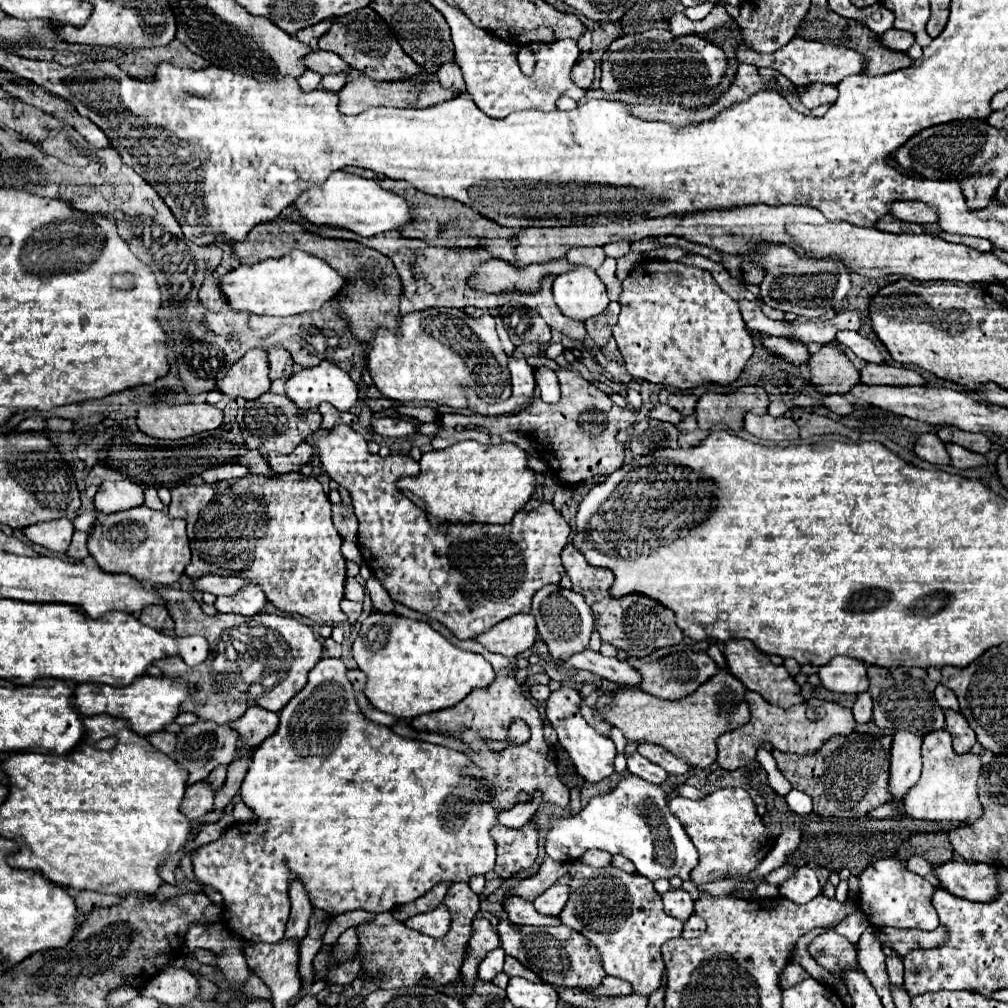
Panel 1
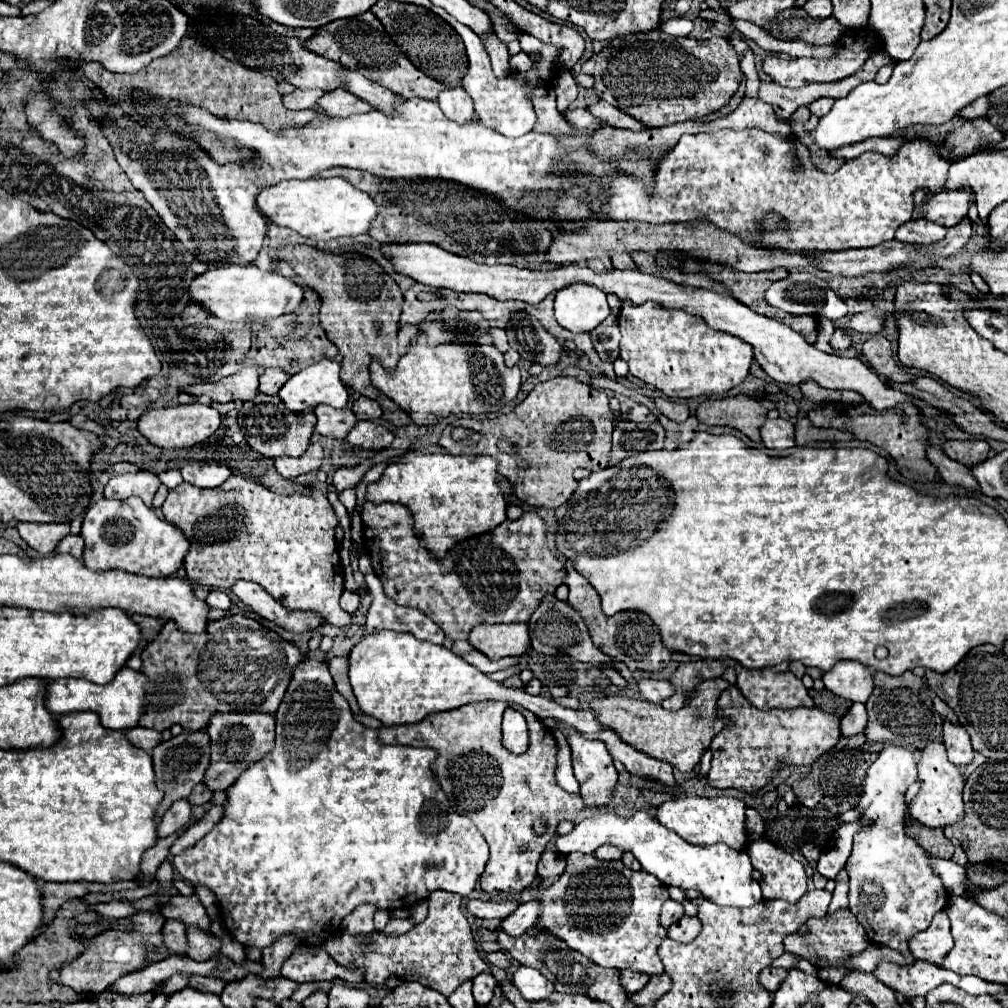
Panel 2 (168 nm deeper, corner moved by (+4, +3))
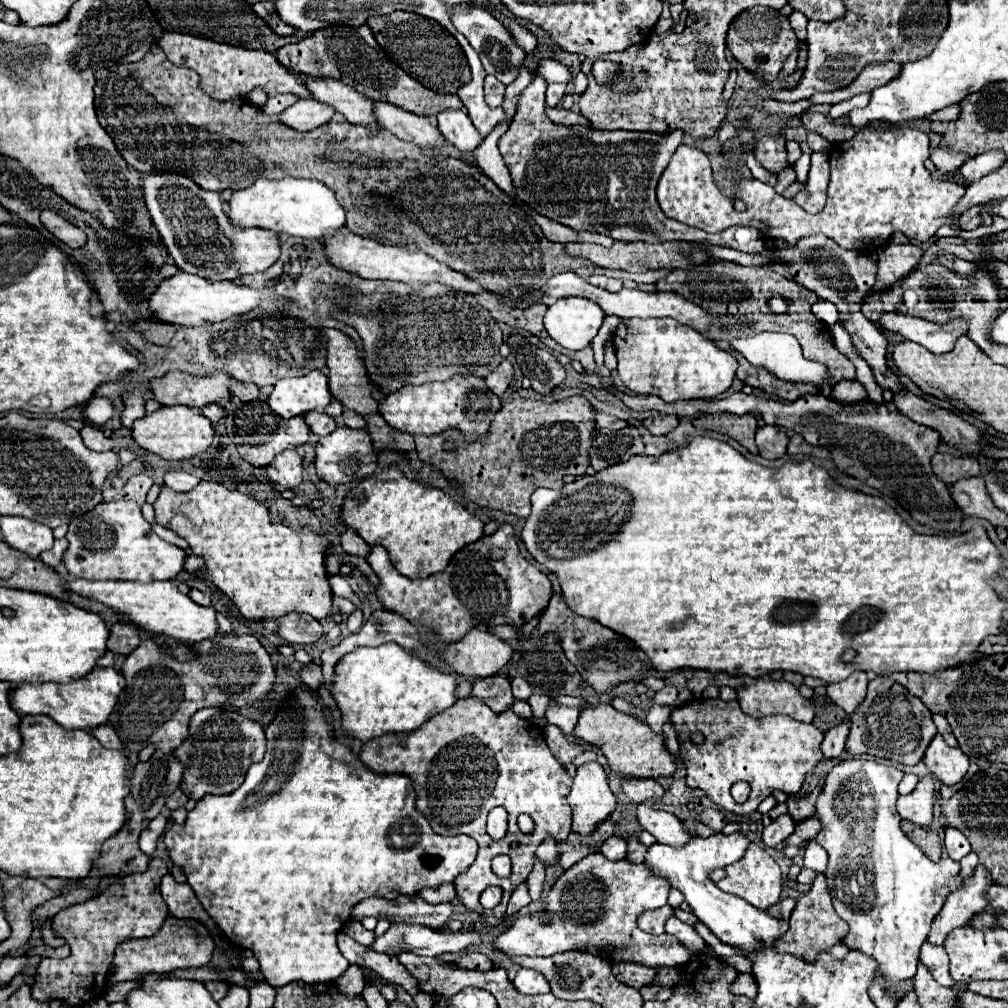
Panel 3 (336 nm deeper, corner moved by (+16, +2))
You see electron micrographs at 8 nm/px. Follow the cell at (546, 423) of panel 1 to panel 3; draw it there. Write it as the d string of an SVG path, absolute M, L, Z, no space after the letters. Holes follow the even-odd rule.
M582 395L552 403L542 399L514 399L496 413L484 441L464 441L456 429L446 429L432 437L416 435L416 451L422 461L432 463L446 477L456 479L470 501L488 509L528 517L534 489L562 489L564 475L586 475L590 467L588 449L596 439L594 415L594 407ZM448 437L456 441L454 451L444 451L442 447Z

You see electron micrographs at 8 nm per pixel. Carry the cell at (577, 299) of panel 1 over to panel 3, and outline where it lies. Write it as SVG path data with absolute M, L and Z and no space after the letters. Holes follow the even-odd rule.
M562 297L548 307L544 327L556 343L578 351L596 337L604 317L604 311L594 301L584 297Z

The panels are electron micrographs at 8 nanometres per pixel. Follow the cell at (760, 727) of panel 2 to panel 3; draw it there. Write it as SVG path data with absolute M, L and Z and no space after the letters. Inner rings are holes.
M696 699L672 711L678 739L684 743L680 753L686 763L686 783L690 789L702 789L718 807L736 815L750 815L774 791L796 795L804 775L822 759L820 745L824 733L812 723L800 723L788 715L768 715L764 719L748 717L740 711L738 701ZM700 731L704 743L696 745L690 735ZM736 781L748 781L752 791L746 803L736 803L730 787Z

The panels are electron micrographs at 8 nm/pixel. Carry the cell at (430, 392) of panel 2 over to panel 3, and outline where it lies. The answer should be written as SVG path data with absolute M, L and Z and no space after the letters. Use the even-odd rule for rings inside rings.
M454 375L448 381L432 381L422 385L404 385L402 389L390 393L380 401L380 415L388 425L408 431L410 435L434 435L442 433L448 427L460 429L466 437L476 439L484 435L494 419L494 413L500 409L500 399L490 391L486 379L476 375Z

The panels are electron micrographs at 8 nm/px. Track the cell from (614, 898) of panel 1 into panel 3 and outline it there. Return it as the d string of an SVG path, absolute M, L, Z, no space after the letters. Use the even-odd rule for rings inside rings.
M592 853L592 855L586 855L584 859L580 859L578 863L574 863L570 869L566 869L556 879L550 893L546 895L546 899L542 901L542 909L538 913L532 913L526 917L518 917L508 931L498 935L498 939L494 941L494 947L506 955L530 955L530 957L542 955L542 957L548 957L548 955L564 953L564 951L588 951L588 953L596 953L598 957L604 957L604 961L608 961L608 963L632 961L632 963L640 963L640 965L648 965L648 967L686 965L692 959L692 953L688 953L678 943L676 937L650 935L650 933L644 933L642 929L638 929L638 925L636 925L636 919L644 911L667 904L669 891L668 881L654 877L644 865L632 865L624 859L622 861L608 861L600 853ZM544 911L550 913L550 923L540 921Z

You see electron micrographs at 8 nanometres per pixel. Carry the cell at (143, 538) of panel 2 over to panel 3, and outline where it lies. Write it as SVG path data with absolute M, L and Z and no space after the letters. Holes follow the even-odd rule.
M114 501L114 503L100 503L100 505L96 505L96 509L84 513L84 515L80 515L80 517L76 517L76 519L70 523L70 529L68 529L68 533L66 533L66 539L70 541L70 547L68 547L68 551L64 553L64 565L66 565L66 569L68 569L74 577L82 577L82 579L136 579L136 581L160 579L160 581L164 581L164 579L174 579L174 577L184 569L186 553L184 553L180 547L176 547L176 545L172 545L172 543L160 539L160 537L152 531L152 525L142 517L140 507L138 507L134 501Z

